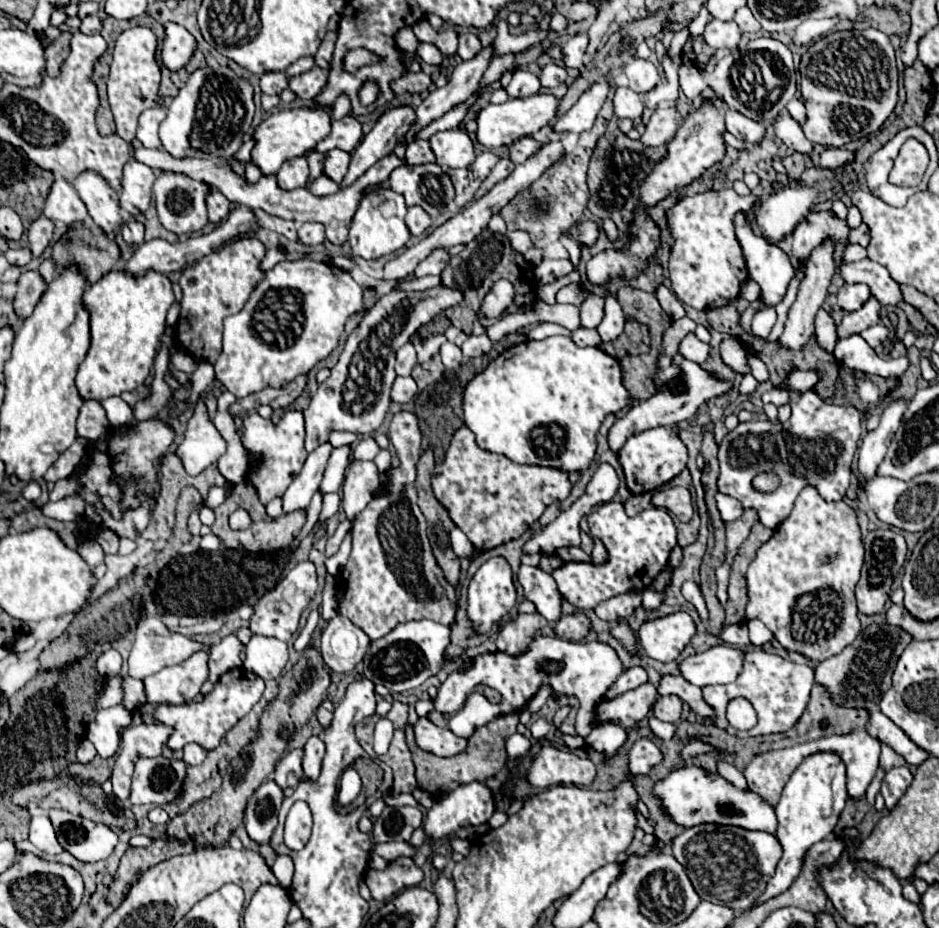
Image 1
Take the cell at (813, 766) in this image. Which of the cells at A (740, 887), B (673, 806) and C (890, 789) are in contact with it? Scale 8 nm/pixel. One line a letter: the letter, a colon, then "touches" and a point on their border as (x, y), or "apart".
A: touches (775, 867)
B: touches (776, 820)
C: apart

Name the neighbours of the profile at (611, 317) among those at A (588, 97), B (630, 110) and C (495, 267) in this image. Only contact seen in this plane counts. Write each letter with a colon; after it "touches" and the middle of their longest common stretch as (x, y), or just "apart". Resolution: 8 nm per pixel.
A: apart
B: apart
C: apart

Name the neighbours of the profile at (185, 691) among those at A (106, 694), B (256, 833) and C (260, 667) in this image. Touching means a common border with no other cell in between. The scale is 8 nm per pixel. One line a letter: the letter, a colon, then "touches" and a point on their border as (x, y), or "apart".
A: apart
B: apart
C: apart

